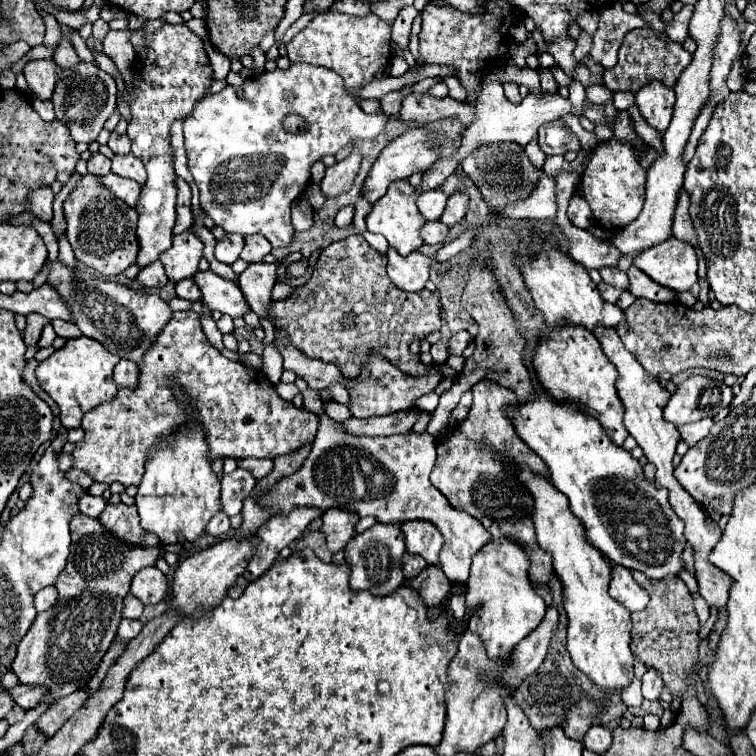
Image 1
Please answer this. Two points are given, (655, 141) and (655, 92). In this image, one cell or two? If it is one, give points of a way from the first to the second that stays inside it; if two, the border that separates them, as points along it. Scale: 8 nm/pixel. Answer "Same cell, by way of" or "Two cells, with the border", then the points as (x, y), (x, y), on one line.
Two cells, with the border (636, 105), (639, 107), (643, 119), (653, 129), (662, 134)

